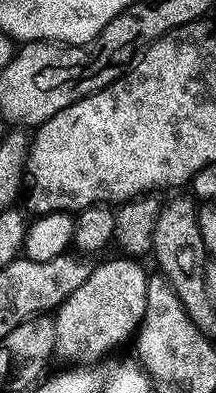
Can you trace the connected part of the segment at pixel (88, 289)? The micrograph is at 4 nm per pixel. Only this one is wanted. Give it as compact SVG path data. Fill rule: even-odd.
M116 255L110 261L102 265L94 264L90 268L87 279L83 279L81 286L76 291L71 291L67 299L55 311L55 354L62 357L65 363L72 363L74 366L91 366L100 363L116 351L120 345L125 345L134 340L137 336L137 328L141 325L143 311L147 307L147 283L150 274L145 273L140 260Z

